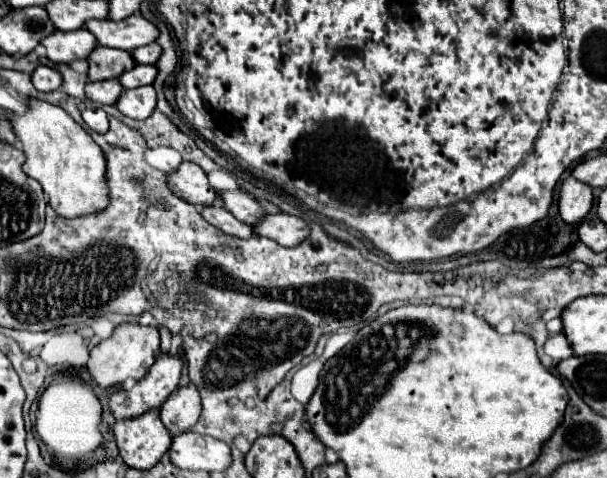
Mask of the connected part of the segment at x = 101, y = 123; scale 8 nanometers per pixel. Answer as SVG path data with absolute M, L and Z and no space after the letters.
M85 109L83 121L91 131L97 131L97 133L105 133L109 129L109 117L103 109Z

